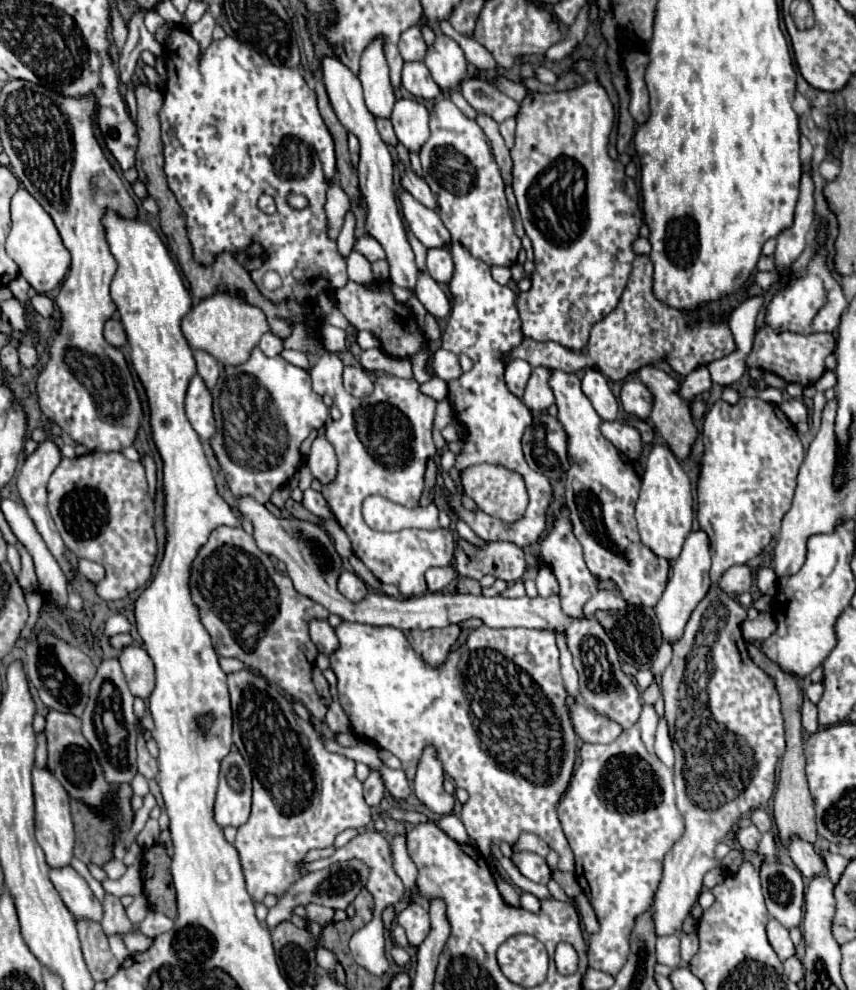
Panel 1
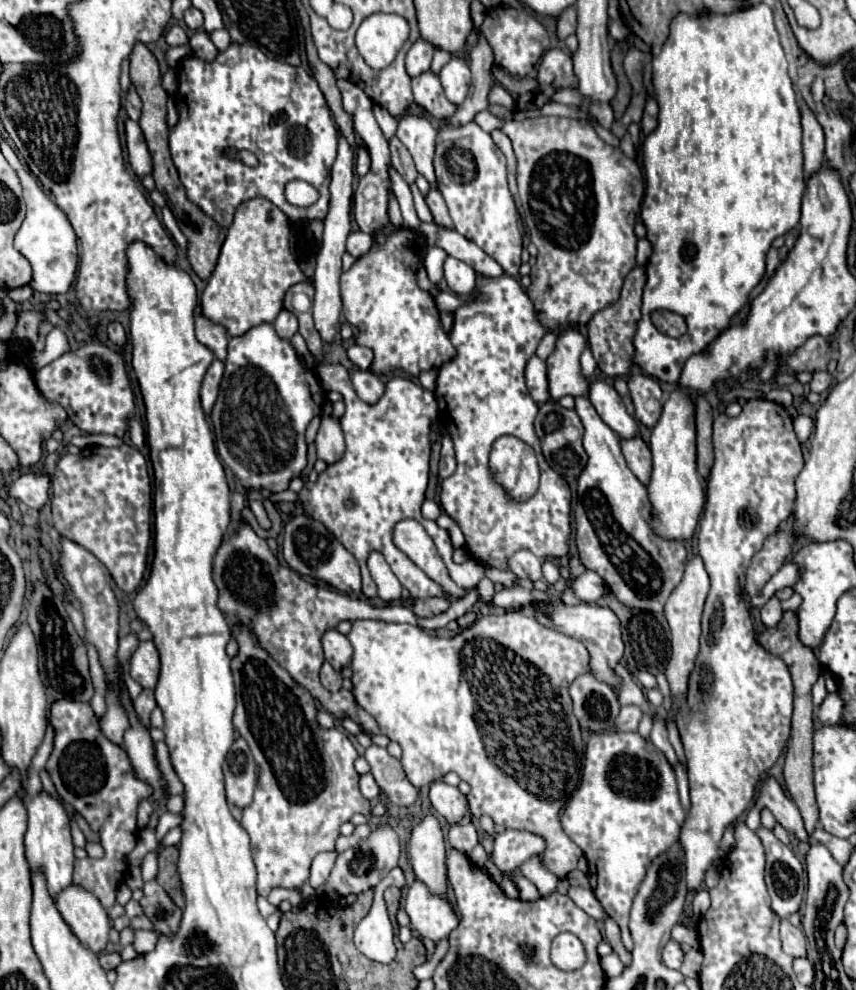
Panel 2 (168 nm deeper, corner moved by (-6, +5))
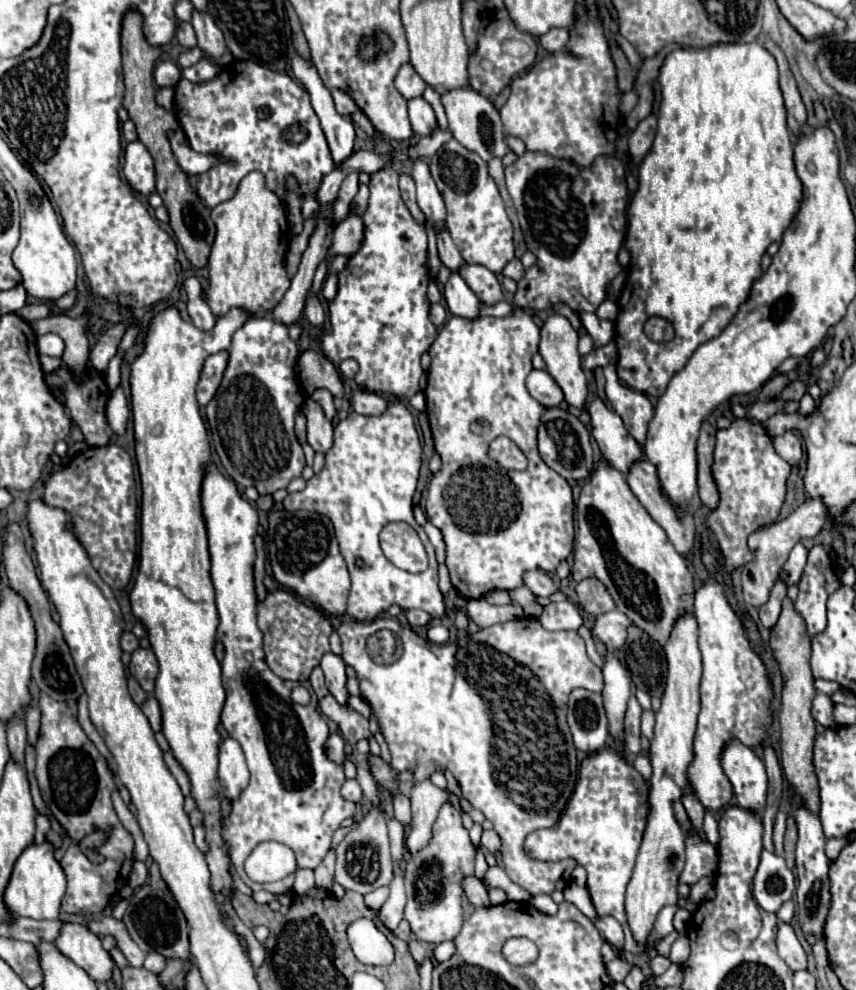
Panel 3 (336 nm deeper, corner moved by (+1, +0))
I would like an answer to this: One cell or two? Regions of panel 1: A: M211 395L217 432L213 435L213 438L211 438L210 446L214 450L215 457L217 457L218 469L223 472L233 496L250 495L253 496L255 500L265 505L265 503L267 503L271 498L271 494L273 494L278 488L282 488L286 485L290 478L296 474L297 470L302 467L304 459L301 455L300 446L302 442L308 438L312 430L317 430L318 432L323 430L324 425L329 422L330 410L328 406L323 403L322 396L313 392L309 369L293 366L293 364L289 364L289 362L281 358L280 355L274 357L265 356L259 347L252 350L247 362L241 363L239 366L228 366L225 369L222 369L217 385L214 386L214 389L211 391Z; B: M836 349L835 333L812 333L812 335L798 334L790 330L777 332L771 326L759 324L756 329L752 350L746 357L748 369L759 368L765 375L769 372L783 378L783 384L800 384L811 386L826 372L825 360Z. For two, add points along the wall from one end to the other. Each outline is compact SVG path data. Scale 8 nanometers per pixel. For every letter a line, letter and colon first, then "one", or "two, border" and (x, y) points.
A: one
B: one

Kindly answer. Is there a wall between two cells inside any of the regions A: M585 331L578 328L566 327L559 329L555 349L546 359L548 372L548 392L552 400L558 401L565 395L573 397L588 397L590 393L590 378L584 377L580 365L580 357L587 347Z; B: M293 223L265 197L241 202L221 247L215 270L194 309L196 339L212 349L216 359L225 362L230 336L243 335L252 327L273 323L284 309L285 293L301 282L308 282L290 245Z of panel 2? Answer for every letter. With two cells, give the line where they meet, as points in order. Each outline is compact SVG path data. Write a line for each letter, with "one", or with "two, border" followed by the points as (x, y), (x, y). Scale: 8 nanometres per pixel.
A: one
B: two, border (198, 301), (201, 313), (218, 322), (229, 336)

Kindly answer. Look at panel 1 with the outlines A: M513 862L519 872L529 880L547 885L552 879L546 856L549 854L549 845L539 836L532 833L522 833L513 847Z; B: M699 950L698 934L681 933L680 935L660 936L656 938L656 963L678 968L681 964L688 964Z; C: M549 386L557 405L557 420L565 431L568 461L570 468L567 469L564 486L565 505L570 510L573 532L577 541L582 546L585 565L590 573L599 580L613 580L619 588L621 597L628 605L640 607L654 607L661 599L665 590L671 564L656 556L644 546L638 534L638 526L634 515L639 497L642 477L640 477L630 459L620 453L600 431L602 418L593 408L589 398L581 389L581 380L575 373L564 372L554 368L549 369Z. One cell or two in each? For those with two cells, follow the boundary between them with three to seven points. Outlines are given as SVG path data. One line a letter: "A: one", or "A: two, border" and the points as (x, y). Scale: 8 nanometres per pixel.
A: two, border (514, 853), (516, 851), (528, 850), (544, 858)
B: two, border (680, 935), (679, 956), (682, 963)
C: one

